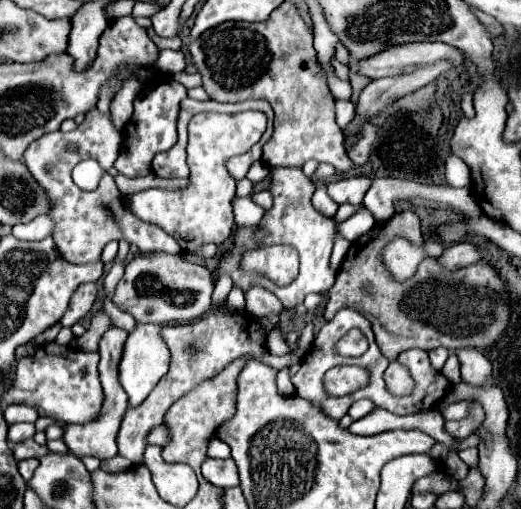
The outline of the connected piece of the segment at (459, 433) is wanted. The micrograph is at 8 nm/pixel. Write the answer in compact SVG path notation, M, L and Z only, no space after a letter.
M475 403L475 407L473 407L473 415L469 417L467 423L465 423L465 421L447 421L445 422L444 427L454 438L464 440L473 433L473 429L475 429L475 427L479 425L479 421L483 421L483 419L485 419L485 413L483 413L481 405Z

